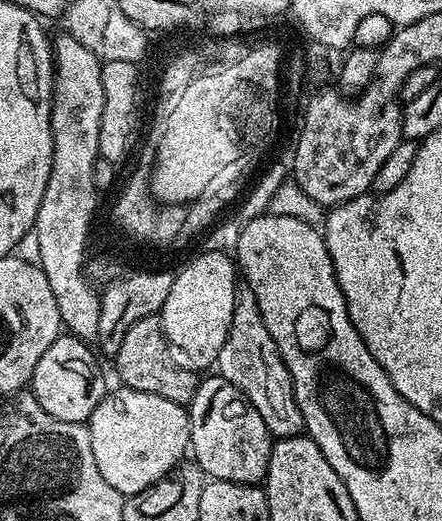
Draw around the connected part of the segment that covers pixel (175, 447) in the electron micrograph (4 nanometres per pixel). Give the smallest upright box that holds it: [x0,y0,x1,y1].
[88,389,190,496]

